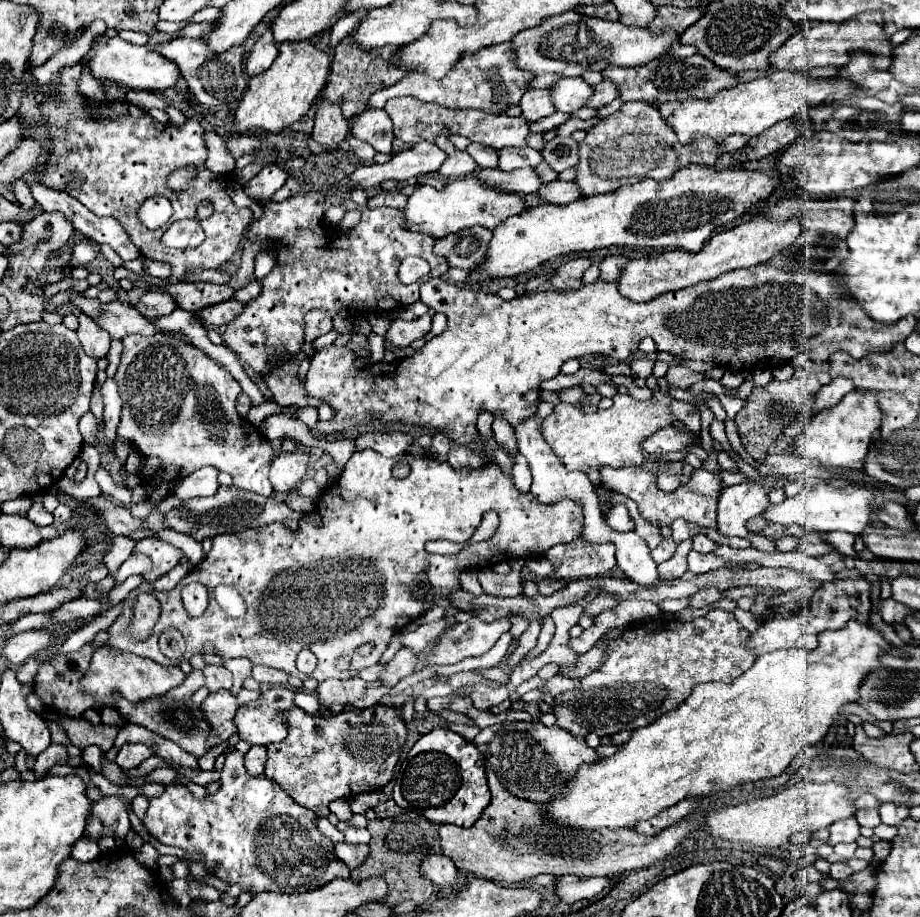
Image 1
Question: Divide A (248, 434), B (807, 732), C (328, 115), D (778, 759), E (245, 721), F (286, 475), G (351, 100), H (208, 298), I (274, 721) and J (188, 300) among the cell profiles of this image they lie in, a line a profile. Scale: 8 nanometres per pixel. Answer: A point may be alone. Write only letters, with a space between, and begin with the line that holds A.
A
B D
C
E I
F
G
H J

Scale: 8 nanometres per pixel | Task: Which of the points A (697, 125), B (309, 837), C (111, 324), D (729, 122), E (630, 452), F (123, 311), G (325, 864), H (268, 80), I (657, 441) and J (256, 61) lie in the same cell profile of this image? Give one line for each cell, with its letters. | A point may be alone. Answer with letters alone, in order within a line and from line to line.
A D
B G
C F
E
H
I
J

